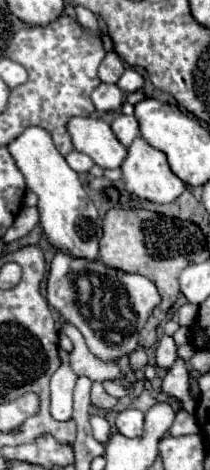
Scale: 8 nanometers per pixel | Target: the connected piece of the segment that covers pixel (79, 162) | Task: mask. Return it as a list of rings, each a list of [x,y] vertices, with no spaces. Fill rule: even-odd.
[[[72,150],[68,156],[66,156],[66,162],[70,164],[72,170],[76,170],[78,174],[86,174],[92,166],[94,166],[94,160],[78,150]]]

